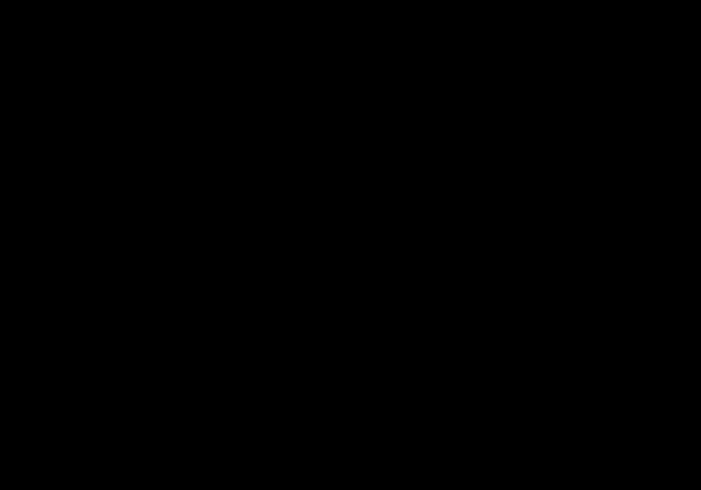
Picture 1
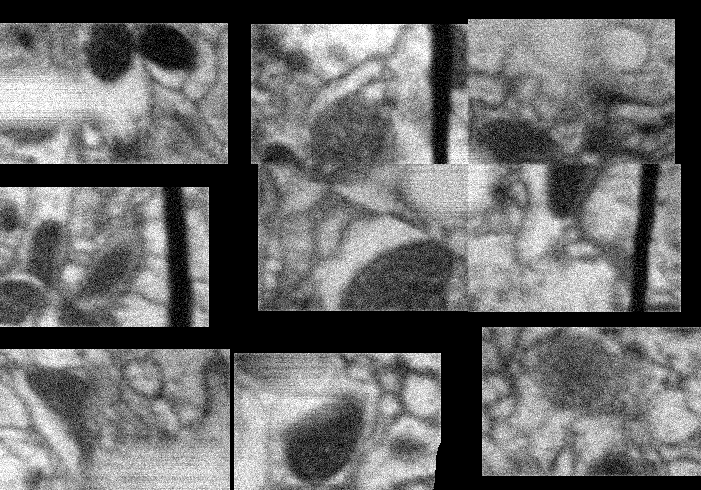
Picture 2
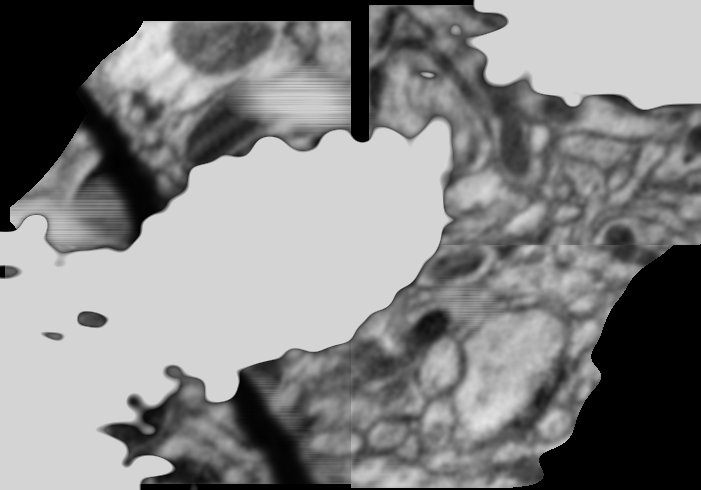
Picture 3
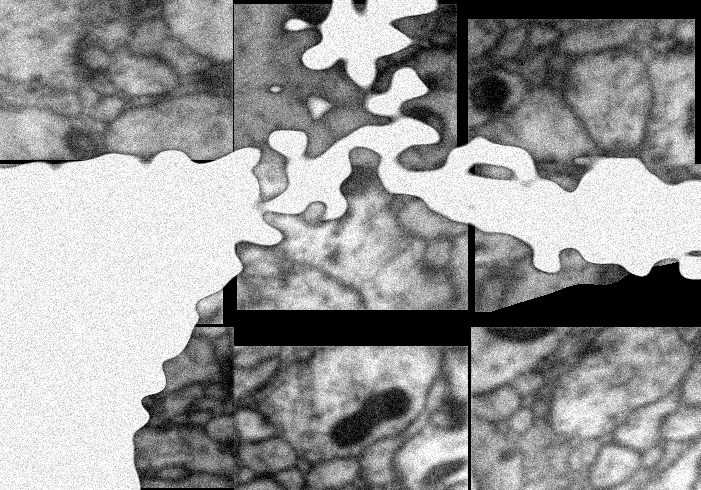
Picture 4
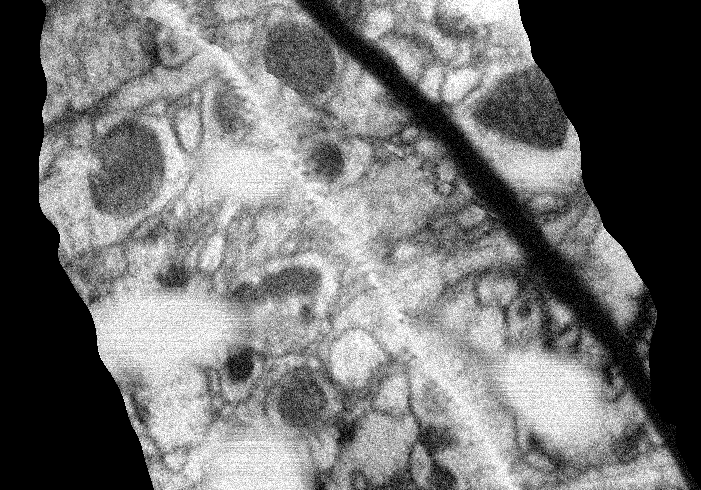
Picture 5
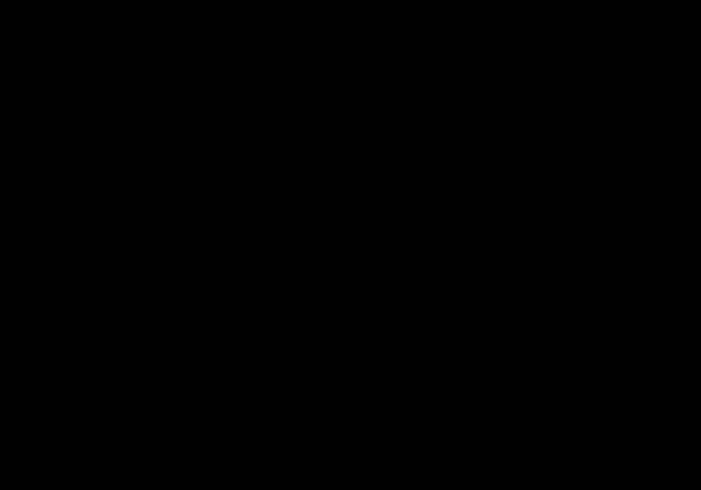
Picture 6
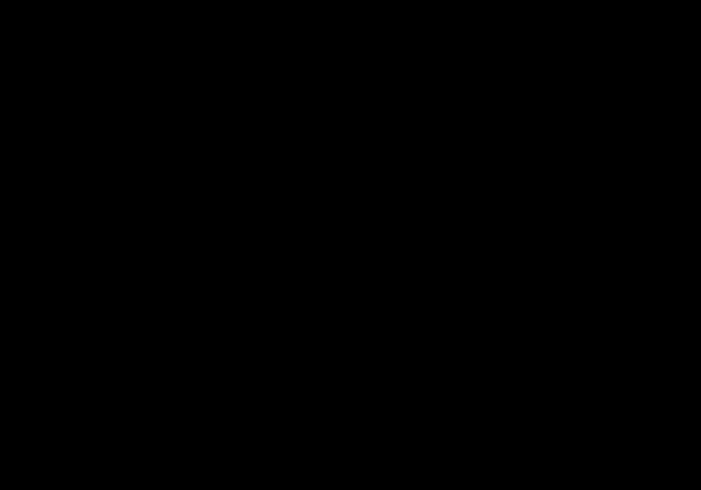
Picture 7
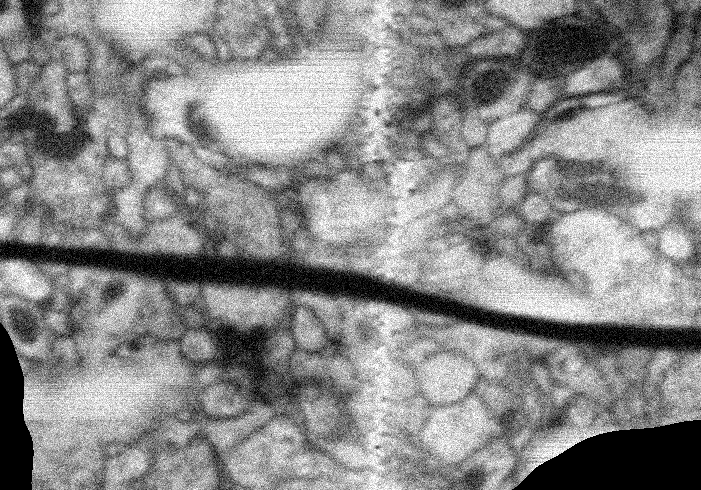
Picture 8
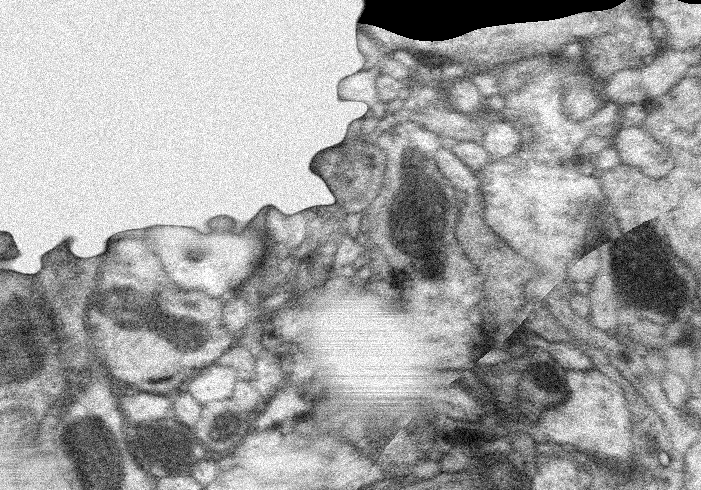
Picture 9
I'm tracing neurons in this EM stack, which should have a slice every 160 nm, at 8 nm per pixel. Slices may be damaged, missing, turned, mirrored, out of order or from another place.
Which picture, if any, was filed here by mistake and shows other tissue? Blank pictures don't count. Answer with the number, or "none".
4

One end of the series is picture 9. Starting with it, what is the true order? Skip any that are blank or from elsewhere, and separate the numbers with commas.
9, 8, 5, 3, 2

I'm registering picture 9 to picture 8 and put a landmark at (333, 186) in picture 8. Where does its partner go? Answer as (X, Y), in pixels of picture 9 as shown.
(437, 361)

